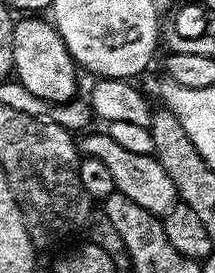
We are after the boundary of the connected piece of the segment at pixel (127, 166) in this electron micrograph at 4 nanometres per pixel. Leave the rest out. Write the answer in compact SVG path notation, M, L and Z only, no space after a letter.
M103 130L96 131L93 135L88 134L84 133L79 136L80 155L89 159L97 159L102 161L102 165L107 165L111 175L114 176L114 185L119 194L130 197L134 205L142 205L142 209L146 209L157 217L167 215L168 210L176 206L178 196L174 189L174 181L170 181L170 176L167 175L166 169L162 169L155 154L130 153L130 149L118 145L118 141L114 141L114 137L110 137Z

